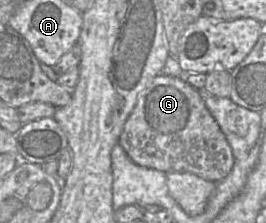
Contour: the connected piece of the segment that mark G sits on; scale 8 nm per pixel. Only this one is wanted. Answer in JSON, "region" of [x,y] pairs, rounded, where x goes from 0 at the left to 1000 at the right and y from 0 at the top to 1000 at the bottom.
{"region":[[[602,327],[534,404],[447,610],[444,646],[515,740],[617,776],[714,771],[771,807],[823,816],[872,762],[883,709],[820,552],[778,489],[756,408],[718,386],[695,345]]]}

